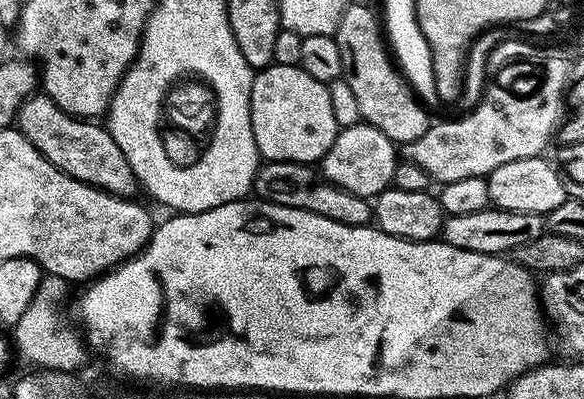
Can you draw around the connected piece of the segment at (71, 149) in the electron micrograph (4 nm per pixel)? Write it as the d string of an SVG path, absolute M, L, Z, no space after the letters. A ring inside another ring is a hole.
M32 94L19 107L17 127L57 170L114 196L131 198L140 191L139 179L133 174L133 166L129 166L129 158L121 154L121 146L113 142L113 134L102 123L84 122L58 108L53 98Z

